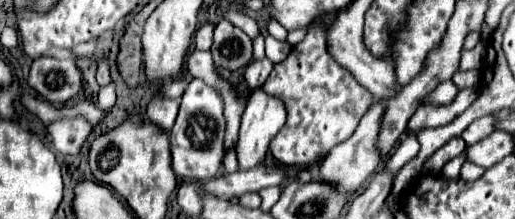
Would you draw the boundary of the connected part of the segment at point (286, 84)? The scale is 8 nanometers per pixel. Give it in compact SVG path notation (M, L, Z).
M325 16L325 18L319 20L319 24L313 24L309 28L309 34L305 36L305 40L295 44L291 48L289 56L281 64L275 64L273 72L269 74L269 78L267 78L265 86L263 86L269 94L279 96L285 102L285 108L287 108L287 122L283 124L283 128L271 140L271 146L269 146L271 154L279 162L283 162L287 166L313 166L313 164L319 164L321 156L325 156L339 142L345 142L355 132L355 126L359 124L359 120L363 118L367 108L373 104L373 94L366 88L363 88L351 76L349 70L341 68L329 56L327 42L325 42L325 26L329 22L331 22L331 16Z

